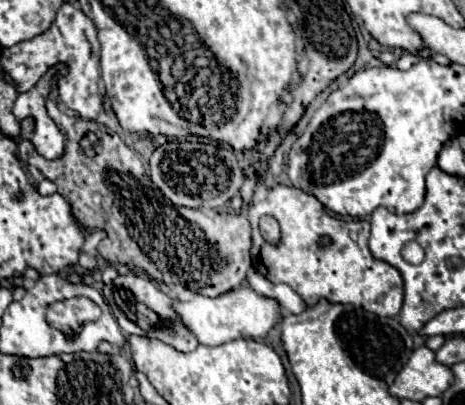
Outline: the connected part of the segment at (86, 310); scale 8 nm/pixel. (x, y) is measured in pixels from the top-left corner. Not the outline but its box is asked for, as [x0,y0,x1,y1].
[47,298,101,340]

